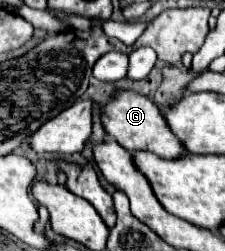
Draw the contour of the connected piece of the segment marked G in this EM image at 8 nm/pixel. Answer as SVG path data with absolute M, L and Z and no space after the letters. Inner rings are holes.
M116 89L112 95L112 101L106 103L104 107L100 107L100 121L104 131L114 137L126 151L152 151L158 157L164 159L176 159L182 157L184 153L188 153L176 139L176 135L170 131L170 127L166 125L158 105L148 99L142 93L136 91L124 91L124 89Z

